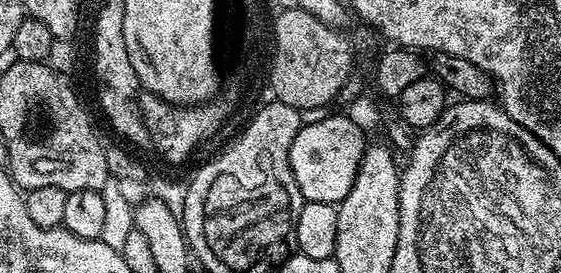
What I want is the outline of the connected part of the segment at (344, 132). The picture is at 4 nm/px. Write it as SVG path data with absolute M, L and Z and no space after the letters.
M334 113L327 119L318 119L315 123L307 122L298 130L296 137L290 146L290 168L296 177L296 185L300 189L303 200L307 203L341 203L344 197L352 189L352 185L358 176L358 170L362 164L362 158L366 156L368 140L366 135L349 119L349 114Z

